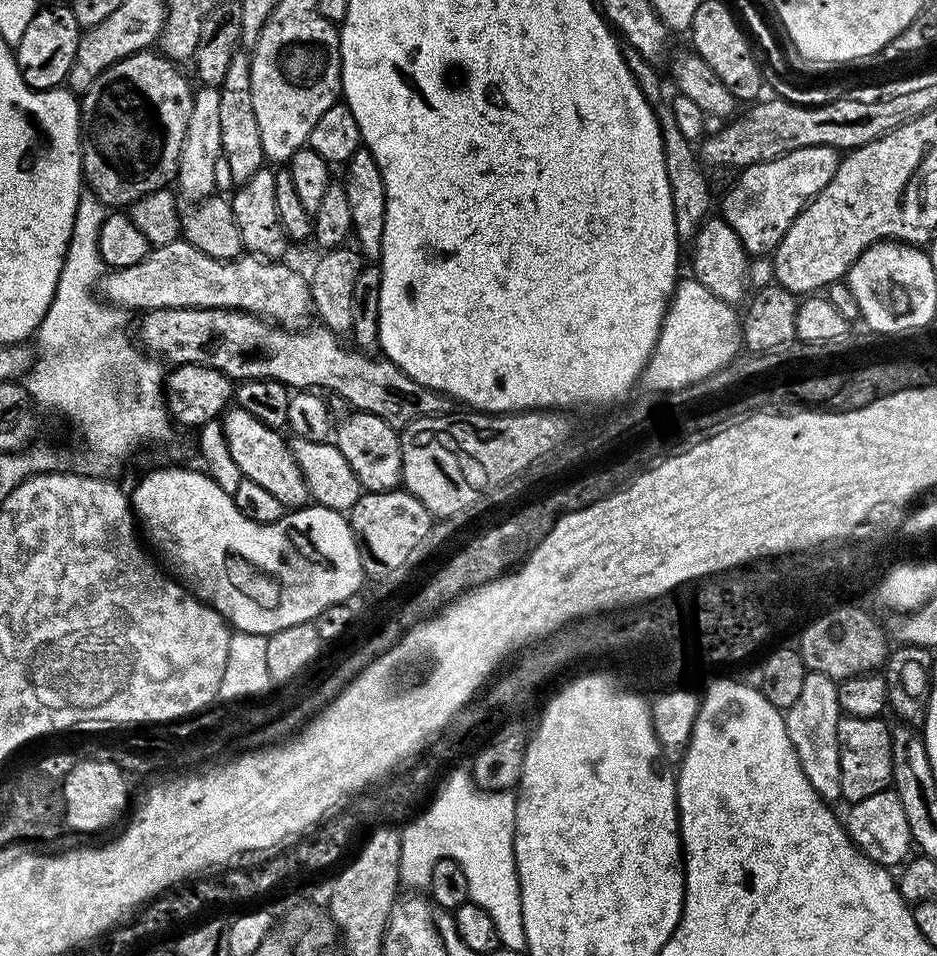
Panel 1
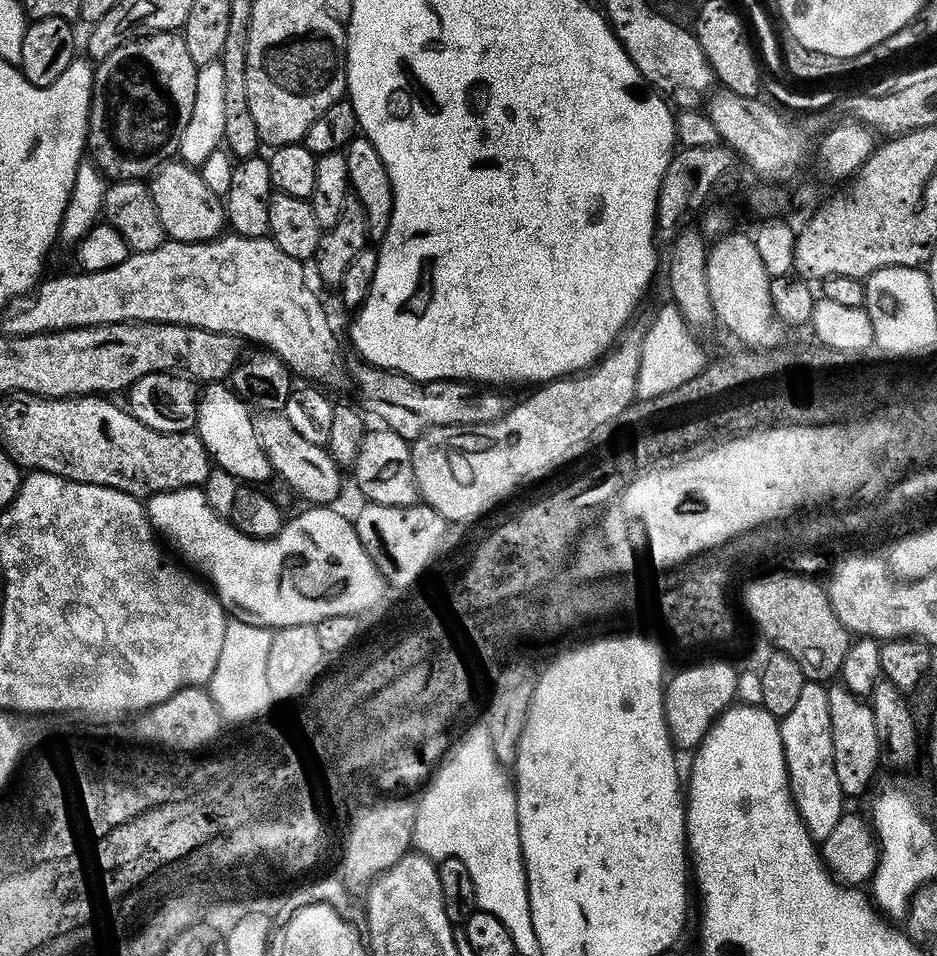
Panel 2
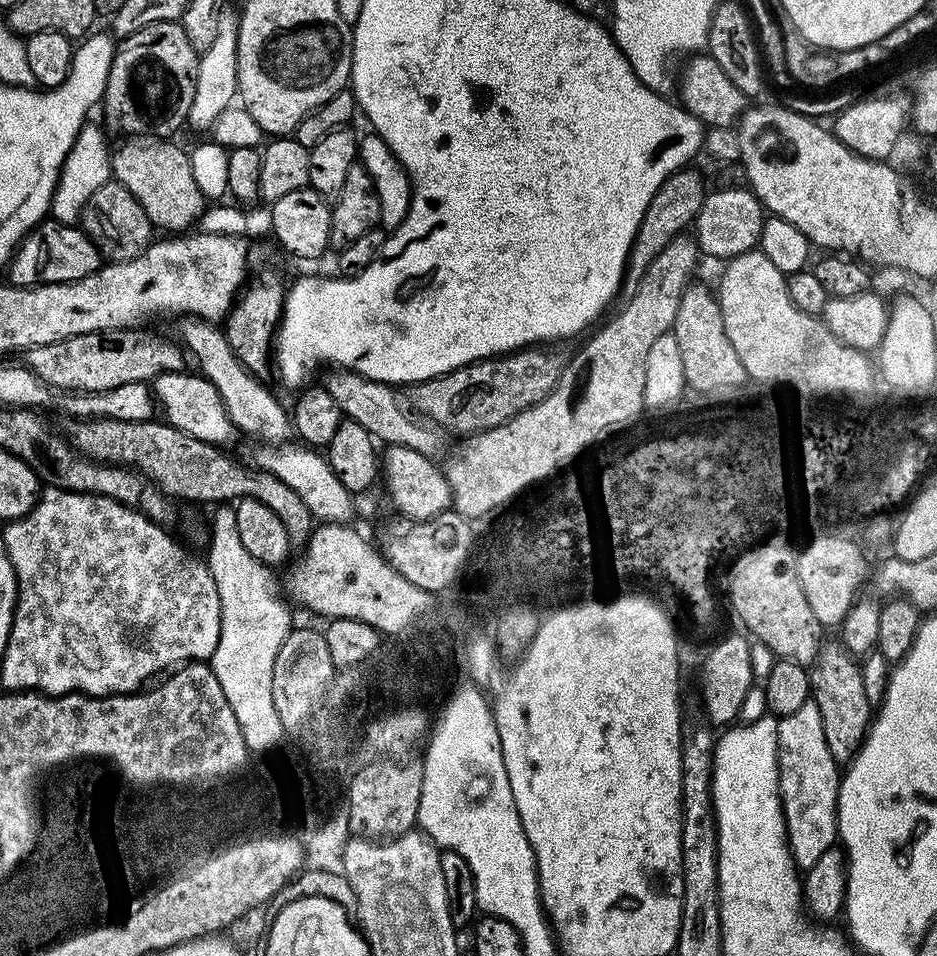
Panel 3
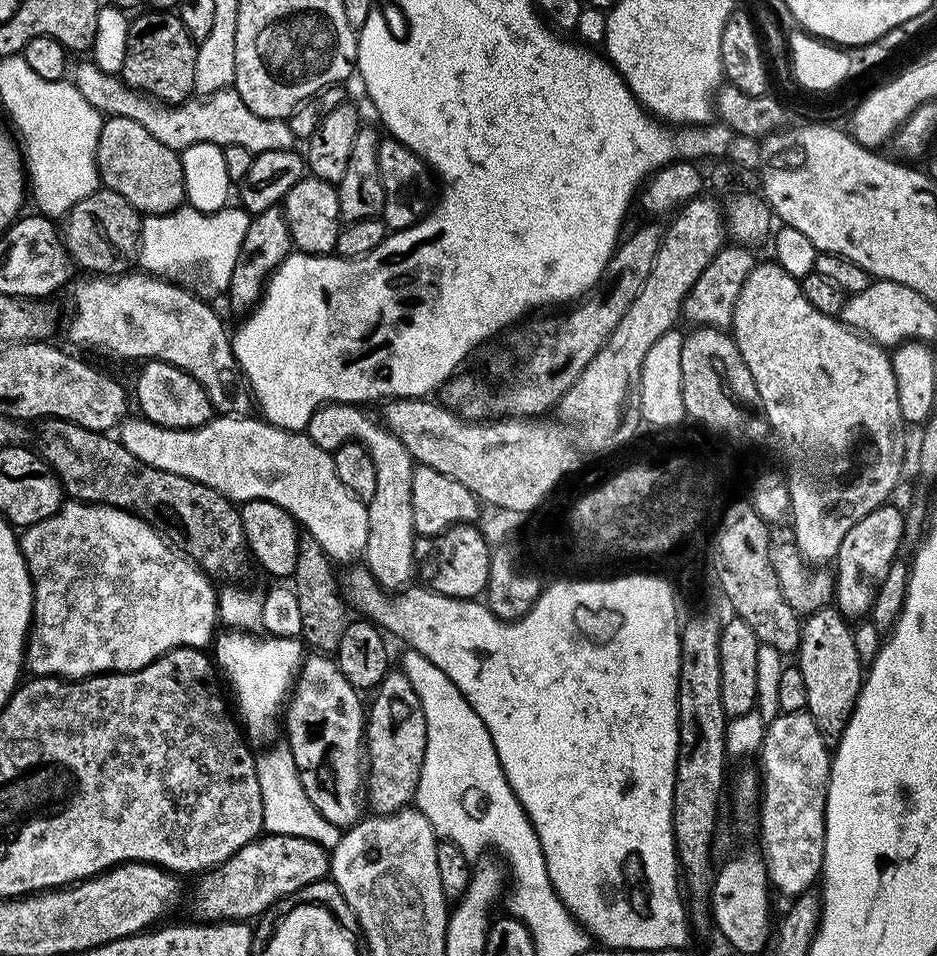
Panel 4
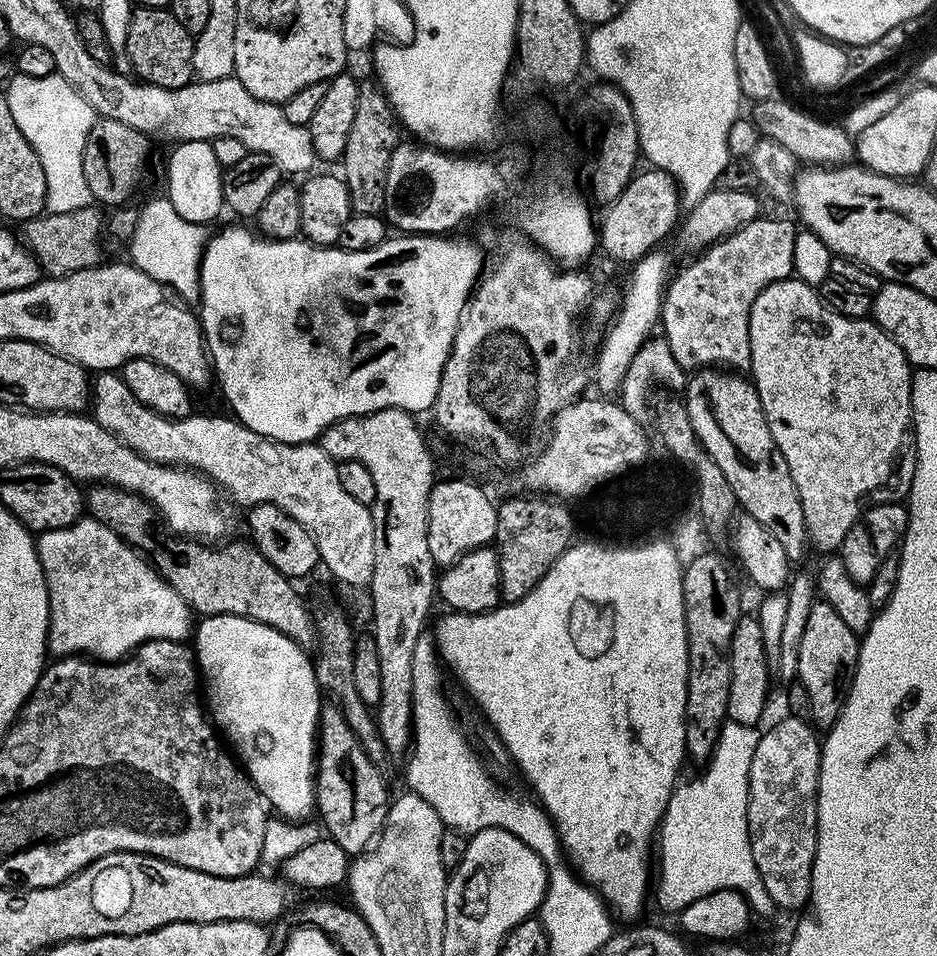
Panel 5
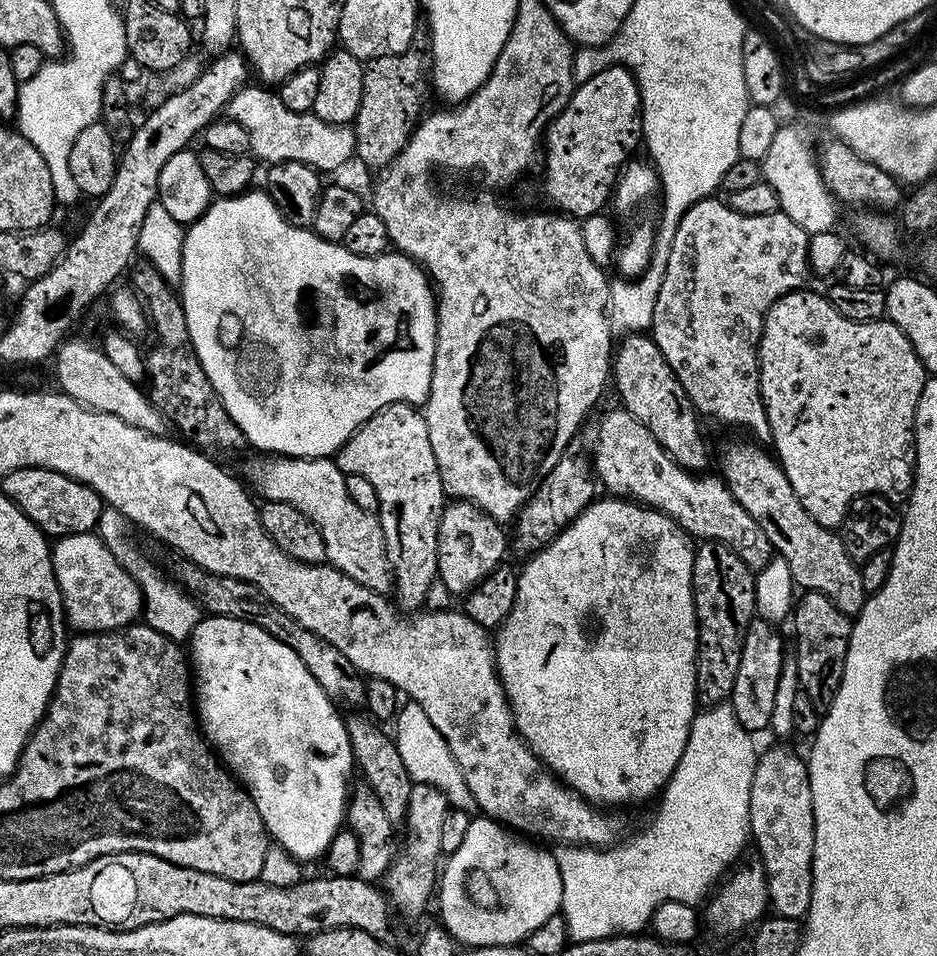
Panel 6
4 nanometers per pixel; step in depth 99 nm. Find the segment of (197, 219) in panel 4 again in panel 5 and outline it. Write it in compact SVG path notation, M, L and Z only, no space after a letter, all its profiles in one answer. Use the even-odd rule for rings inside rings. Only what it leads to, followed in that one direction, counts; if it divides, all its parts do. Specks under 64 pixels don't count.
M166 196L156 198L150 201L144 208L140 208L137 213L135 230L129 239L128 246L130 246L129 259L136 268L148 274L160 284L168 287L171 291L178 292L177 297L182 299L187 305L194 306L200 301L200 262L204 255L204 250L207 247L208 233L207 229L201 225L188 222L182 218L172 202Z

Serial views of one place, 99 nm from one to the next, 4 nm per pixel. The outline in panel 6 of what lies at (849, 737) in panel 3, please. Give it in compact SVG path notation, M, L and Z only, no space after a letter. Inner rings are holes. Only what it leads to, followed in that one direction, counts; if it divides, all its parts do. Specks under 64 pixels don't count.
M805 591L795 601L791 622L796 627L794 655L798 662L802 691L810 694L810 702L814 702L817 709L826 710L832 705L832 699L835 698L838 686L842 682L853 621L838 610L835 602L831 601L826 594Z

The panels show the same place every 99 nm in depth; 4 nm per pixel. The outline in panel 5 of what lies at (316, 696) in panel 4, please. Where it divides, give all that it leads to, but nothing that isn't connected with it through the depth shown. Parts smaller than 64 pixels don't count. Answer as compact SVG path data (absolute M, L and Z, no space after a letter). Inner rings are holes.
M324 706L320 710L318 729L318 755L316 758L316 807L324 819L325 833L349 858L367 852L379 836L386 822L390 795L388 784L384 781L381 765L374 763L362 750L354 730L346 722L342 710L335 706Z

